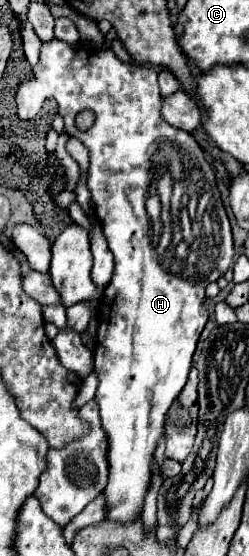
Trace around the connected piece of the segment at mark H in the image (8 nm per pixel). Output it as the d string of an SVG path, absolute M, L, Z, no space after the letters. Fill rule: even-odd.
M51 39L41 47L41 59L33 67L33 79L23 83L17 93L17 115L21 119L33 119L41 109L45 99L55 99L59 105L59 115L65 121L65 129L69 135L77 137L89 151L89 171L87 171L87 189L91 193L91 201L95 205L95 215L103 227L109 251L115 257L115 271L111 283L105 287L101 305L99 305L99 331L97 331L97 347L95 355L95 373L99 377L99 393L95 393L95 401L99 405L101 427L107 435L109 451L109 483L103 491L107 521L133 523L141 517L143 499L151 487L153 475L153 455L157 443L165 431L165 413L181 393L187 383L187 375L191 369L191 357L197 345L197 339L207 323L207 307L205 307L205 287L229 269L233 259L233 235L223 203L215 203L219 211L219 235L223 235L223 247L219 247L219 259L215 259L215 271L207 275L207 279L179 279L179 275L171 275L171 271L163 271L163 263L159 263L159 255L155 255L155 247L151 245L151 225L145 211L147 189L151 181L151 157L159 151L163 141L173 141L181 149L191 153L191 179L195 183L203 183L203 191L211 191L215 195L215 175L209 161L203 155L203 149L183 129L171 127L161 117L161 95L157 85L157 71L151 67L127 65L117 59L111 49L101 49L97 53L87 51L83 45L67 45L59 39ZM81 109L91 109L95 113L95 123L89 131L79 131L75 127L75 115Z

